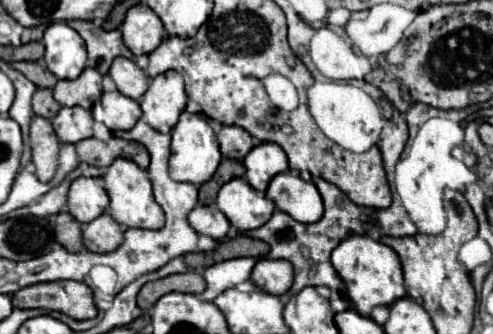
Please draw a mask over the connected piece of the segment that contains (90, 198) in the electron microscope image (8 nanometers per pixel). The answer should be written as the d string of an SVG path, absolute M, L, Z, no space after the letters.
M77 178L69 188L69 214L87 224L101 216L109 206L103 178Z

